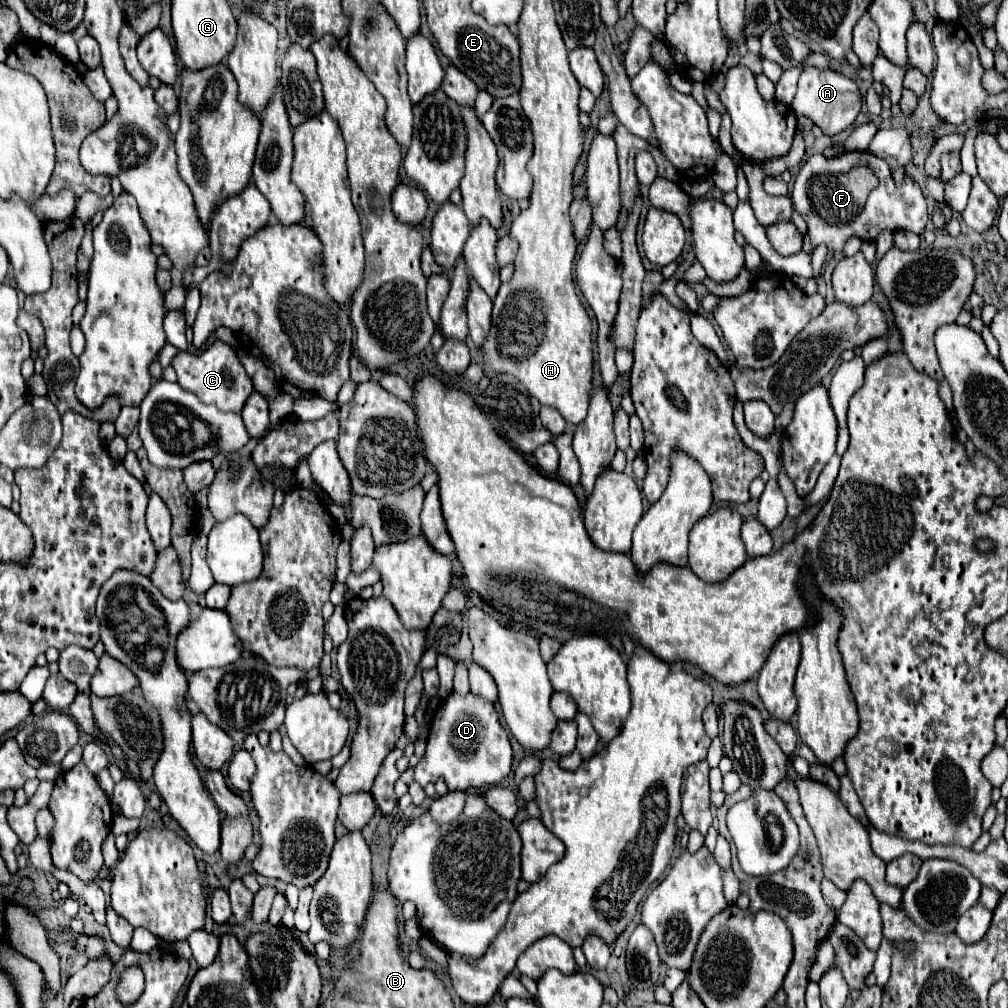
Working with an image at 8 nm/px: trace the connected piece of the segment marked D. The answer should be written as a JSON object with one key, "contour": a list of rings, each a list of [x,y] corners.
{"contour":[[[452,692],[444,700],[444,708],[440,706],[432,718],[426,758],[414,768],[414,780],[420,786],[426,786],[428,782],[442,778],[448,790],[486,788],[500,784],[510,774],[510,766],[512,746],[508,734],[500,726],[494,704],[484,698],[476,698],[470,692],[466,696]]]}

